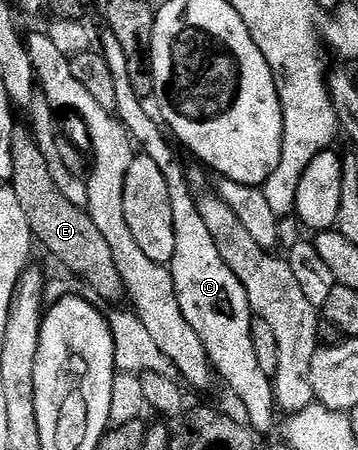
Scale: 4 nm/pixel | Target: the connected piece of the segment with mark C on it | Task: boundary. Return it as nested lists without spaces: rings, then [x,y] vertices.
[[[107,30],[101,32],[98,44],[101,44],[99,47],[102,49],[104,61],[108,63],[108,69],[114,78],[115,115],[133,141],[137,145],[144,144],[143,155],[149,156],[158,166],[158,170],[162,170],[170,194],[170,210],[174,210],[174,258],[170,271],[174,290],[178,294],[178,306],[182,306],[182,318],[186,318],[186,322],[194,326],[194,334],[202,338],[202,346],[215,375],[219,379],[221,376],[228,383],[229,390],[240,399],[253,433],[268,432],[272,428],[272,419],[278,416],[278,412],[272,397],[269,373],[264,372],[262,366],[258,366],[258,358],[254,354],[254,313],[248,305],[244,287],[238,282],[234,270],[230,270],[230,266],[222,262],[222,254],[218,254],[214,238],[210,238],[210,234],[205,232],[199,205],[194,196],[192,200],[188,193],[182,168],[175,152],[168,145],[169,137],[158,123],[157,117],[144,109],[144,104],[132,85],[135,83],[133,77],[128,75],[128,59],[126,54],[122,54],[122,46],[118,46],[118,38],[114,38],[114,34]]]

